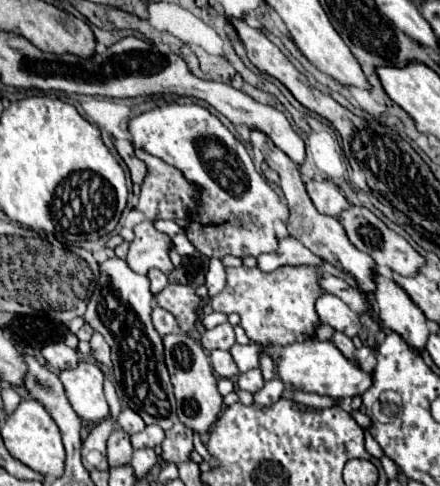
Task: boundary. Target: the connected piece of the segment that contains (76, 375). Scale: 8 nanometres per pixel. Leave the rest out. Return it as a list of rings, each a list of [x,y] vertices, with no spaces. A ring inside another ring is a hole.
[[[79,362],[75,370],[61,370],[59,378],[65,386],[73,410],[93,424],[109,416],[109,406],[103,396],[103,372],[93,362]]]

